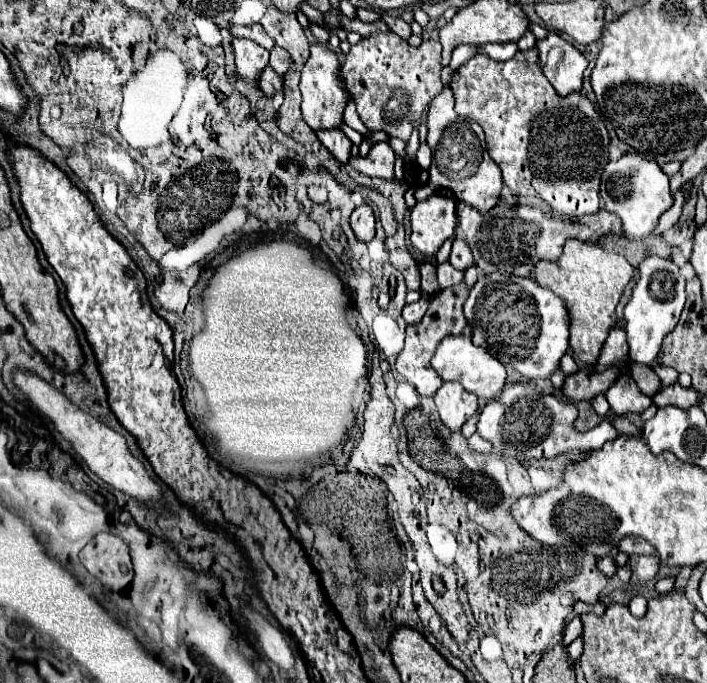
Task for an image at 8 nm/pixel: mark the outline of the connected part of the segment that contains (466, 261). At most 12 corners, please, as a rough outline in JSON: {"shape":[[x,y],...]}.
{"shape":[[463,236],[453,240],[449,262],[457,270],[473,264]]}

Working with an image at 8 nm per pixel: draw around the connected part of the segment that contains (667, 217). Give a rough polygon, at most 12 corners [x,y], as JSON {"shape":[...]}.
{"shape":[[675,192],[675,204],[663,214],[653,236],[663,234],[679,220],[683,192]]}

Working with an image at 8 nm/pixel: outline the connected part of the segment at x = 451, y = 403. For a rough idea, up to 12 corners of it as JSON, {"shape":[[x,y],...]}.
{"shape":[[459,382],[435,394],[443,424],[459,430],[477,412],[477,396]]}

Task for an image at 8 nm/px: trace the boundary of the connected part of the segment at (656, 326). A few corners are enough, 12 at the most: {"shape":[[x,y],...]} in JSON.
{"shape":[[661,256],[639,264],[625,306],[629,358],[653,364],[679,322],[685,278]]}

